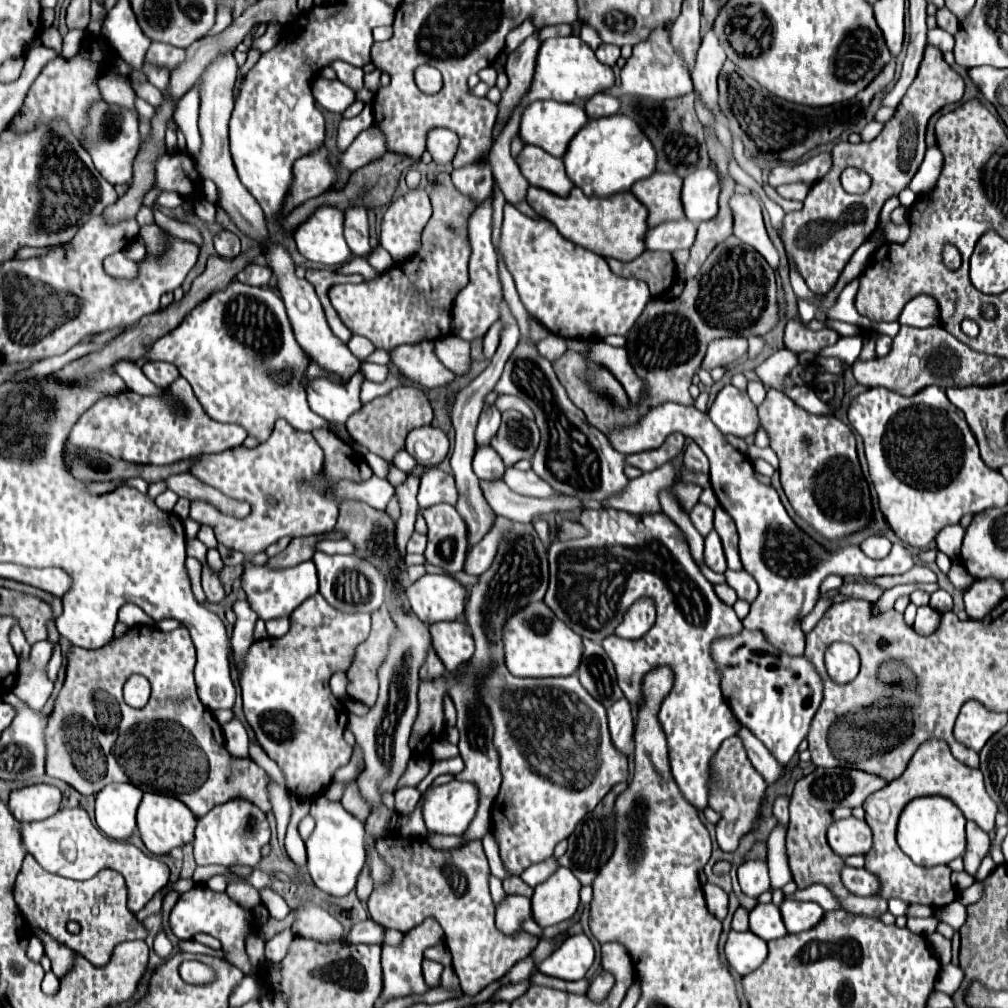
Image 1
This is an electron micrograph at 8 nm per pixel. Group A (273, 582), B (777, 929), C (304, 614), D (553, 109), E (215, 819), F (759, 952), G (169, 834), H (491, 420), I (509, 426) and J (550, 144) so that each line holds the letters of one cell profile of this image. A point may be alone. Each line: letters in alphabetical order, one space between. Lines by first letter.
A
B
C
D J
E
F
G
H
I

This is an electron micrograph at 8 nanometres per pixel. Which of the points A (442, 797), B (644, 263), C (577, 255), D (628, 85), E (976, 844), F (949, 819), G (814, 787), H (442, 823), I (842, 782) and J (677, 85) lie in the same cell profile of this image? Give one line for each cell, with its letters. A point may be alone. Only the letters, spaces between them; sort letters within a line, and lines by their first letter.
A H
B
C
D J
E
F
G I

